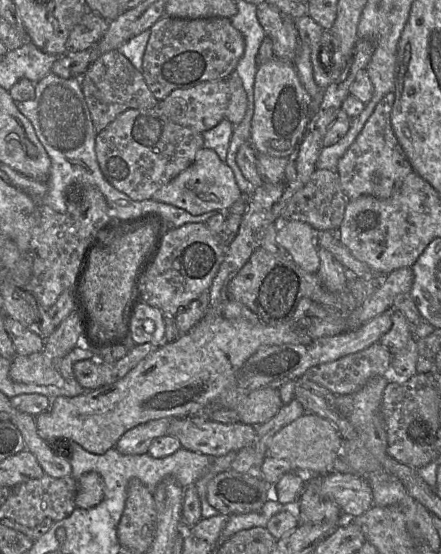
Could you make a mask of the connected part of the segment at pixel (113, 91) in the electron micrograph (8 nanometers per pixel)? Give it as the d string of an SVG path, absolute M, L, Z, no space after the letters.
M111 50L100 55L82 75L81 85L91 114L92 123L97 133L101 132L119 114L127 109L150 109L154 108L159 103L149 90L142 71L136 69L133 64L118 50Z

